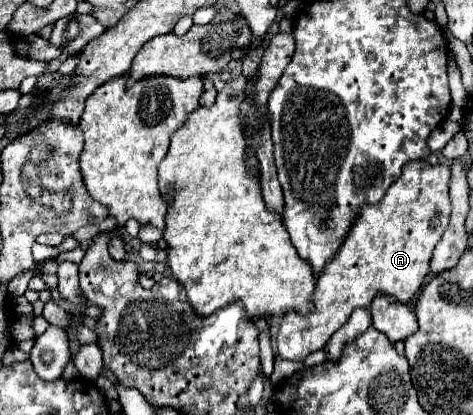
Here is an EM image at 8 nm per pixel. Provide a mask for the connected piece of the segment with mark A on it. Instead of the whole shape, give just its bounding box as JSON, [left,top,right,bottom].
[276,161,450,363]

